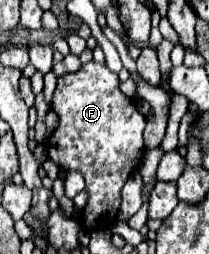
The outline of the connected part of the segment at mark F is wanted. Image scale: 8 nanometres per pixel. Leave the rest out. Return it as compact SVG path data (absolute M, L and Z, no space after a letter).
M95 61L57 79L53 109L59 113L61 125L47 139L47 155L61 169L83 169L79 173L83 173L87 183L89 199L79 215L79 225L109 229L119 215L121 187L143 159L143 129L147 119L137 111L135 103L121 93L117 73Z

